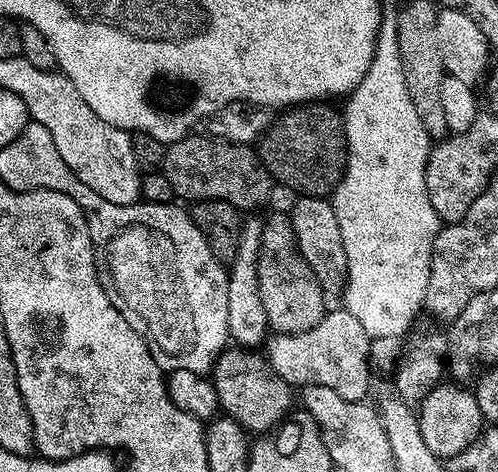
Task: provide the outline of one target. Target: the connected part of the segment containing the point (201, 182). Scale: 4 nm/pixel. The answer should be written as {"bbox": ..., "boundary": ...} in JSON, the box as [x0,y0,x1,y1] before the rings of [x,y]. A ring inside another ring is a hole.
{"bbox":[161,133,274,211],"boundary":[[[190,133],[186,138],[165,148],[161,167],[169,178],[176,198],[186,203],[198,200],[229,201],[241,211],[260,206],[270,195],[274,181],[261,162],[257,152],[247,145],[240,145],[207,133]]]}

